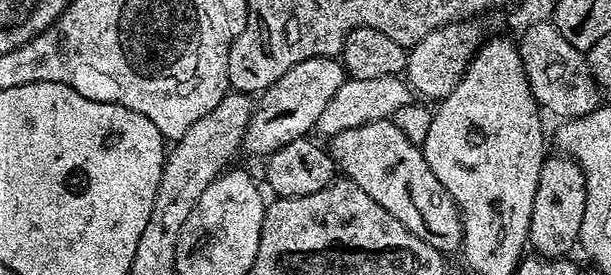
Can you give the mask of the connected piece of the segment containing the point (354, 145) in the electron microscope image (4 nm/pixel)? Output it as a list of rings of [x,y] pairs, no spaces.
[[[392,119],[367,122],[363,126],[343,130],[331,137],[327,151],[339,165],[340,171],[341,168],[345,171],[342,173],[348,180],[355,182],[359,190],[371,194],[371,198],[375,198],[375,202],[379,202],[379,206],[383,206],[387,214],[399,218],[399,222],[403,222],[403,226],[407,226],[411,234],[415,234],[442,254],[450,254],[449,252],[456,248],[458,251],[462,247],[461,214],[457,211],[456,202],[451,198],[451,194],[445,192],[439,178],[431,174],[431,166],[427,166],[424,151],[410,142],[407,134],[403,134],[403,130],[399,130],[399,126],[395,126]]]

